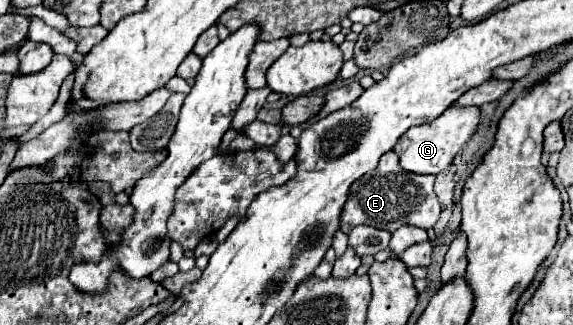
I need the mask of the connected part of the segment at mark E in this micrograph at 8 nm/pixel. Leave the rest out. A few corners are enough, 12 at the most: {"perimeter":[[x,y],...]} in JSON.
{"perimeter":[[396,151],[354,181],[340,229],[430,229],[434,175],[408,173]]}

